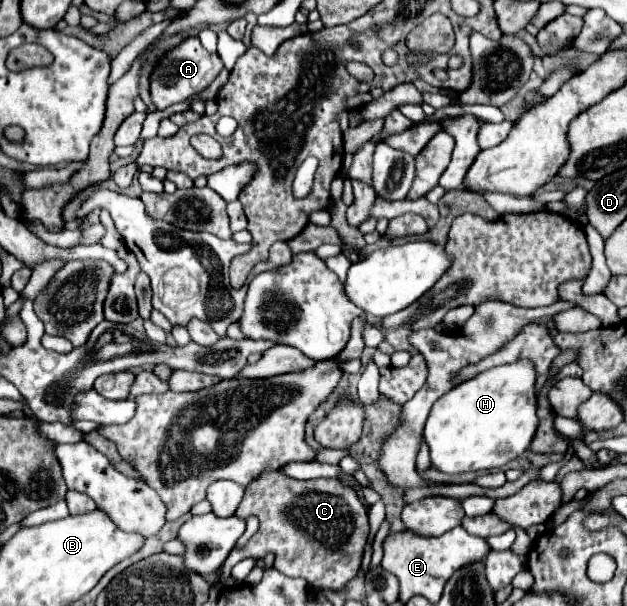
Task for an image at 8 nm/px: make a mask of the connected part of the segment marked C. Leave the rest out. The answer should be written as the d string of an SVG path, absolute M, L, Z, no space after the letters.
M280 470L262 472L244 488L244 498L236 516L242 520L256 516L260 528L242 550L230 552L222 565L219 590L236 562L245 558L264 558L268 552L276 556L276 570L292 578L304 578L314 588L322 590L342 590L360 568L368 536L368 514L358 500L356 490L340 480L296 480Z

